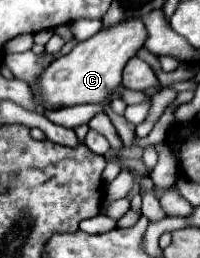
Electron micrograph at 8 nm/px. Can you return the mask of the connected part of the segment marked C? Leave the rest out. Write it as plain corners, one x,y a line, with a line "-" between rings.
133,17
129,21
121,21
111,27
105,27
93,37
89,37
87,41
77,43
69,55
55,59
45,69
45,75
41,77
43,99
37,99
37,103
41,105
41,109
61,109
61,107
73,107
73,105
83,105
83,103
103,103
105,113
111,117
123,143
127,147
135,145
135,125
131,125
125,117
115,115
107,103
107,97
121,83
123,67
127,65
131,57
137,55
145,39
147,39
147,29
145,29
143,19

